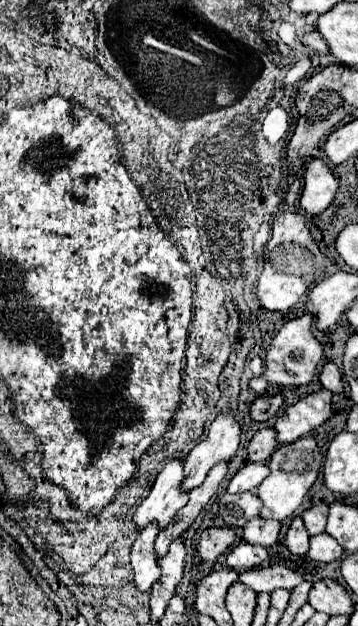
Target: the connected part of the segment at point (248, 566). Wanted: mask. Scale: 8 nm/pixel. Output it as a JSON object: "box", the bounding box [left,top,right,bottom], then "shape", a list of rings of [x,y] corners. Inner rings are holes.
{"box":[227,542,269,572],"shape":[[[241,542],[227,554],[227,566],[235,572],[245,572],[263,566],[269,560],[269,552],[263,546],[253,546],[247,542]]]}

